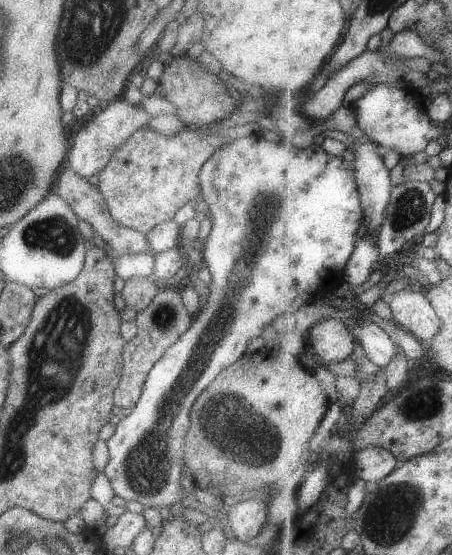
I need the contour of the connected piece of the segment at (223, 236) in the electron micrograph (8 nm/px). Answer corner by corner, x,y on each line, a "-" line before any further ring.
255,132
249,133
246,137
236,139
223,145
213,152
213,155
202,165
199,172
199,183
201,186
200,197
204,200
211,218
212,230
206,242
200,244
204,248
203,266
208,267
213,281
209,285
209,295
207,304
200,309
193,317
191,327
181,334
181,337
165,350
162,358
152,367
148,373
145,385
140,395
137,405
133,411
115,424
114,435
107,440
110,458
105,467
105,475
110,480
114,492
124,500
137,500
140,504
148,506
150,512
156,512
162,506
171,506
183,499
184,488
180,483
182,476
182,467
184,462
184,441
191,425
191,408
194,401
205,391
205,388
233,362
236,362
241,356
244,356
246,350
252,344
258,344
258,336
264,332
268,336
269,327
273,327
275,320
280,315
286,313
297,313
304,305
308,303
323,300
347,281
347,266
351,261
352,255
356,252
358,246
358,232
362,228
362,222
366,219
366,210
363,207
363,198
361,197
360,187
357,181
357,164
348,162
344,157
329,154
321,147
320,141
310,143
296,142
275,142
269,141
262,135
256,135

